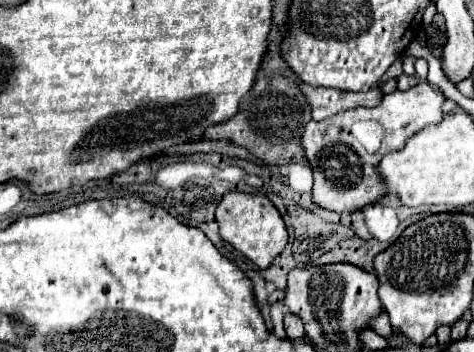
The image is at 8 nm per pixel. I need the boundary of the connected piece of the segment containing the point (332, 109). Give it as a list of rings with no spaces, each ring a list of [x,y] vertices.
[[[297,78],[299,90],[303,96],[307,96],[307,104],[311,108],[311,116],[319,122],[329,116],[335,116],[337,112],[345,112],[359,106],[375,106],[381,100],[381,92],[377,88],[371,88],[369,92],[343,92],[335,88],[315,88],[309,84],[303,84]]]

